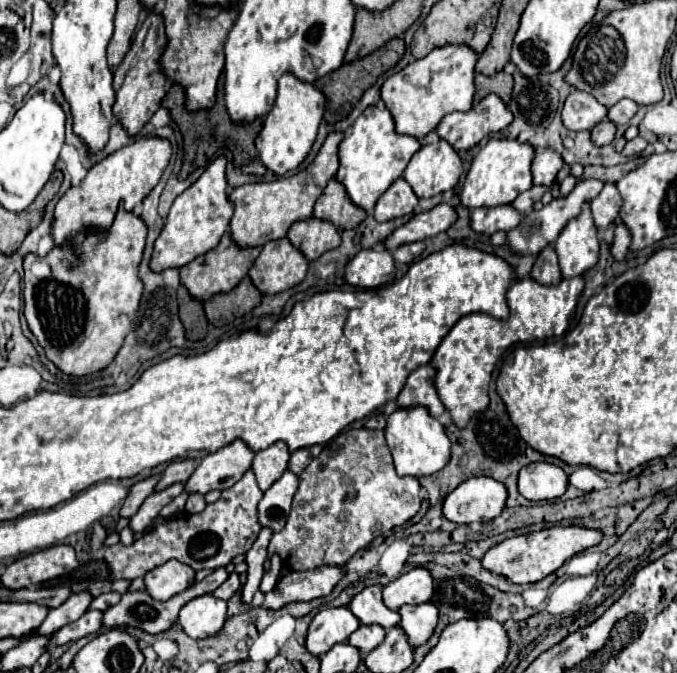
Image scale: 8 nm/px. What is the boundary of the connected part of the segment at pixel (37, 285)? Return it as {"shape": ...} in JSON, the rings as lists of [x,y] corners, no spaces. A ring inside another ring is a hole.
{"shape":[[[118,209],[114,225],[108,235],[98,241],[98,237],[80,235],[78,239],[80,255],[72,253],[70,245],[54,247],[46,257],[26,255],[24,259],[24,317],[32,335],[38,339],[46,357],[66,375],[84,377],[106,369],[116,357],[124,343],[124,337],[132,329],[138,303],[142,297],[142,281],[138,277],[138,265],[142,259],[146,243],[146,225],[140,217],[126,209]]]}

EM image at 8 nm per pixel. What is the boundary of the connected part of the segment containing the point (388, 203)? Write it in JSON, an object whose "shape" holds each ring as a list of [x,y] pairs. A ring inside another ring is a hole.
{"shape":[[[398,179],[378,199],[374,207],[374,217],[378,221],[390,221],[402,215],[410,215],[416,205],[418,205],[418,197],[410,189],[410,185],[404,179]]]}

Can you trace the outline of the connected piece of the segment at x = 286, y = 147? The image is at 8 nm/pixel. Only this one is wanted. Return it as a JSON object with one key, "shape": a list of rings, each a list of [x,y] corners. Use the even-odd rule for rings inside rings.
{"shape":[[[282,75],[278,81],[278,97],[272,111],[266,115],[260,135],[256,137],[256,149],[260,161],[266,169],[274,171],[274,175],[286,175],[294,171],[310,153],[312,143],[316,139],[322,115],[324,115],[326,99],[314,89],[310,83],[298,81],[294,75]]]}

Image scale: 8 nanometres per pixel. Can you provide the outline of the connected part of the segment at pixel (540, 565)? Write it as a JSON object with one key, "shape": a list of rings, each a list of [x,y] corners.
{"shape":[[[558,525],[558,527],[542,529],[536,533],[526,533],[526,535],[516,535],[516,537],[504,539],[502,543],[492,547],[484,555],[482,565],[492,573],[508,577],[512,583],[528,585],[528,583],[542,581],[544,577],[554,573],[558,567],[562,567],[562,563],[568,561],[572,555],[582,553],[584,549],[590,549],[590,547],[598,545],[600,541],[602,541],[602,531],[598,531],[598,529],[576,527],[576,525],[568,525],[568,527]]]}

